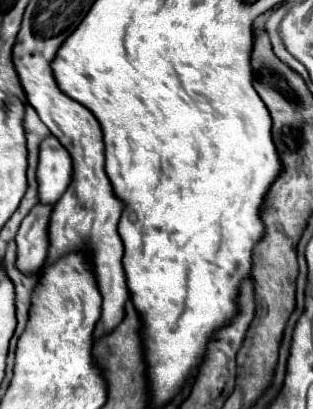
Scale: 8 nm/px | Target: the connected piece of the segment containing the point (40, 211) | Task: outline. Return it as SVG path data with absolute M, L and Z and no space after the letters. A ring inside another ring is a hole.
M37 204L29 216L21 222L17 232L17 268L23 274L37 274L41 264L47 258L49 238L47 238L47 224L51 216L51 206Z

